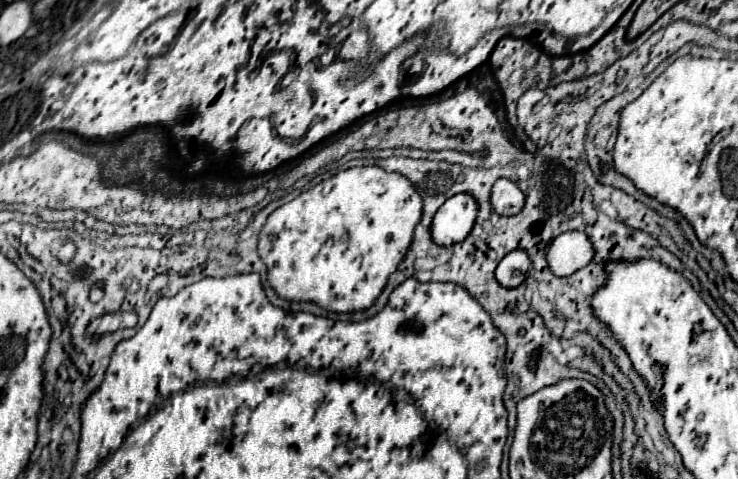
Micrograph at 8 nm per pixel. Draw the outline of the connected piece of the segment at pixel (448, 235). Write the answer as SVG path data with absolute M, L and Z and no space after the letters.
M458 193L446 199L430 223L434 243L450 247L458 241L464 241L470 229L474 227L476 211L478 205L468 193Z

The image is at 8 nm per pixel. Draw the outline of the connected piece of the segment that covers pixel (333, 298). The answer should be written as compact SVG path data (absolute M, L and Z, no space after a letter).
M376 165L352 167L278 207L258 235L258 255L268 267L272 289L280 297L290 301L312 301L334 313L362 311L376 301L390 273L394 273L404 259L420 215L422 199L404 175L388 173Z

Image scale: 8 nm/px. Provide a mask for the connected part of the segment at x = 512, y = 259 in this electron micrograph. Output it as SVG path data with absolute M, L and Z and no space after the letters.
M514 249L512 253L508 253L496 267L496 281L502 287L518 287L524 279L526 279L526 271L530 267L530 259L526 255L526 251L522 249Z

